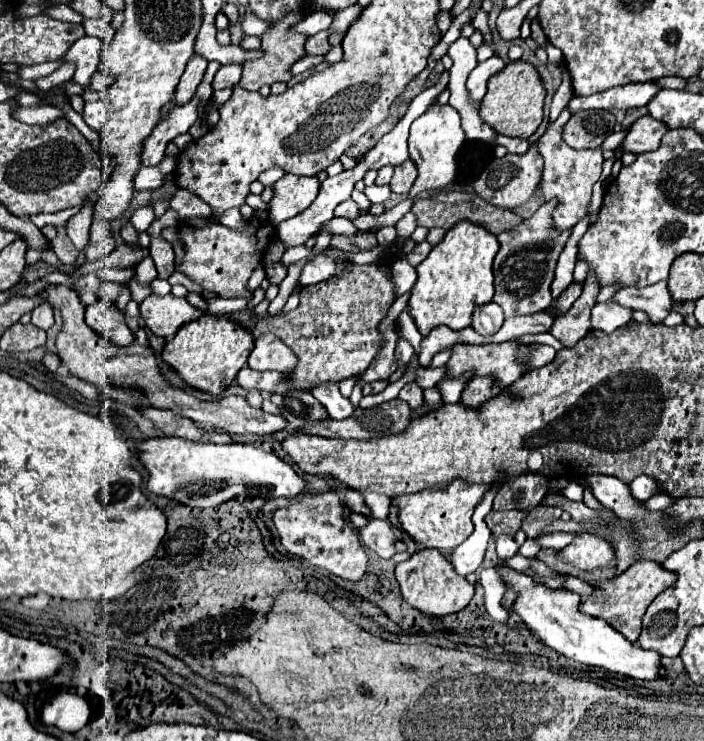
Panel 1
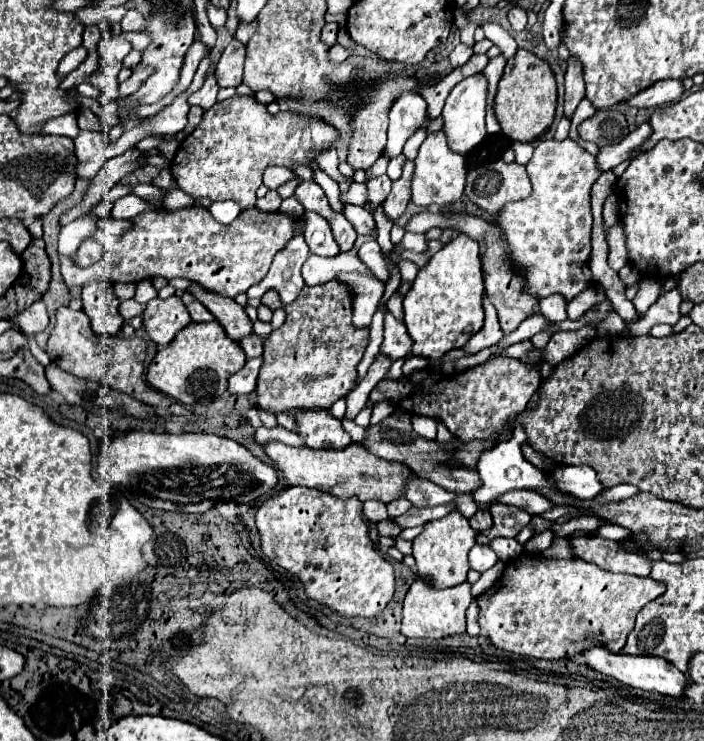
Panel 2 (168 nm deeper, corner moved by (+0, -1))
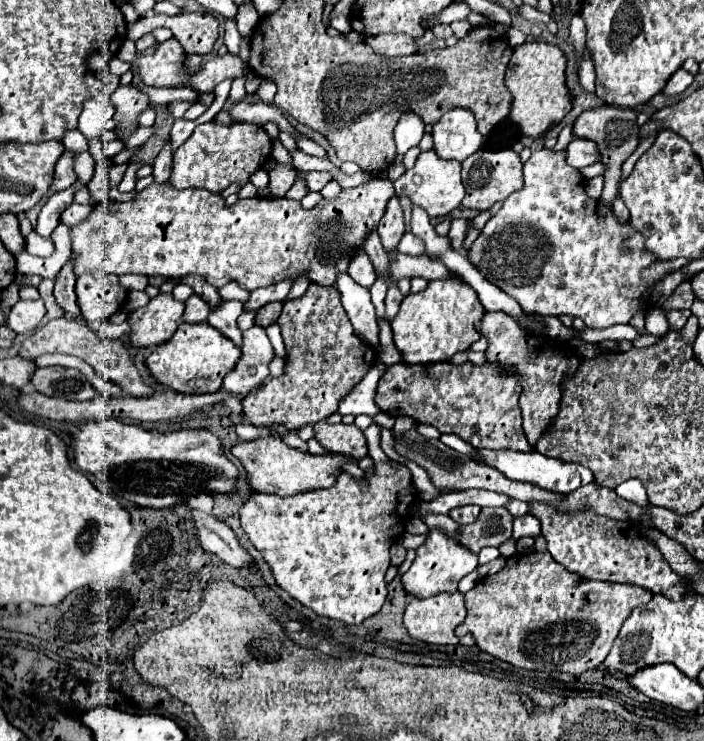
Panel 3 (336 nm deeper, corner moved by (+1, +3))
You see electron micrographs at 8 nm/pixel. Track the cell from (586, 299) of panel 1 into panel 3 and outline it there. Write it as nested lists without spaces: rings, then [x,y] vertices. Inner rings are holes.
[[[604,105],[604,107],[584,111],[574,123],[574,135],[596,141],[598,149],[602,153],[602,163],[608,167],[608,171],[604,173],[604,191],[602,191],[602,197],[600,197],[600,203],[606,203],[606,207],[612,207],[612,203],[618,197],[618,183],[620,183],[620,175],[622,175],[622,163],[636,149],[638,129],[640,127],[636,123],[636,113],[632,109],[620,109],[620,107],[612,107],[612,105]]]

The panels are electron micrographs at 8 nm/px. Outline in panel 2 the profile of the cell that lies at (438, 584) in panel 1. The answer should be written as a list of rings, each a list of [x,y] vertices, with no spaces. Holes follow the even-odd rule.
[[[415,579],[411,589],[405,595],[403,601],[403,621],[401,621],[401,633],[405,637],[419,637],[419,639],[443,639],[451,635],[465,633],[465,613],[471,605],[471,583],[455,585],[453,589],[431,589],[423,579]]]

